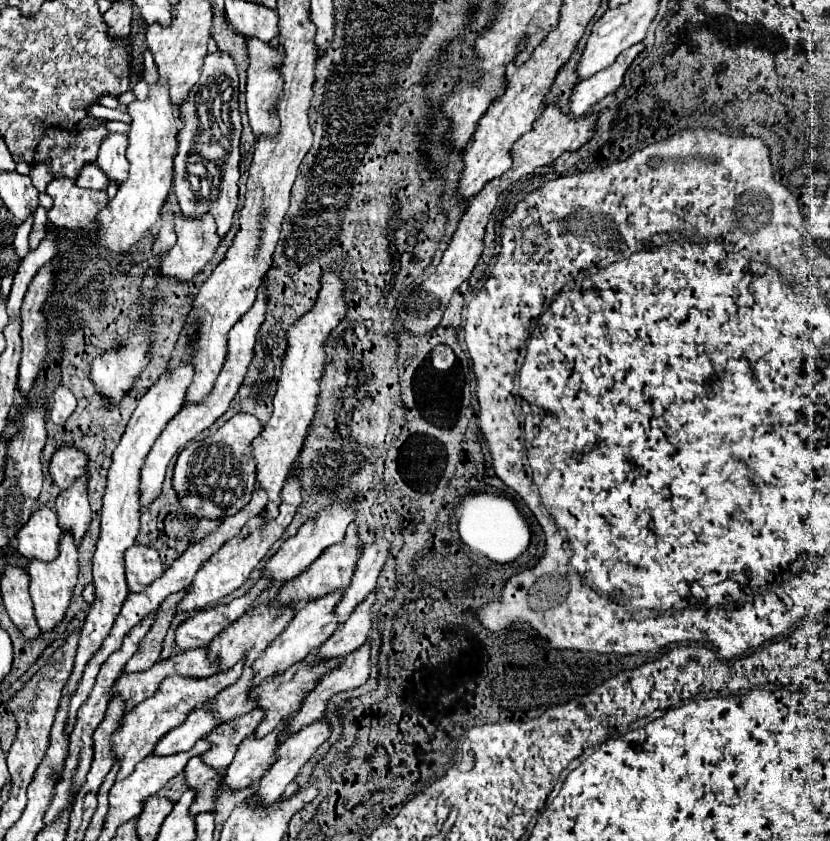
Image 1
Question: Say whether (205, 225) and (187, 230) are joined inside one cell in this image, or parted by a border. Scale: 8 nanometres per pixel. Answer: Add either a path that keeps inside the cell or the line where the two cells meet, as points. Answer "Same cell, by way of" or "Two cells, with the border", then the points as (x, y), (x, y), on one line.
Same cell, by way of (196, 227)

